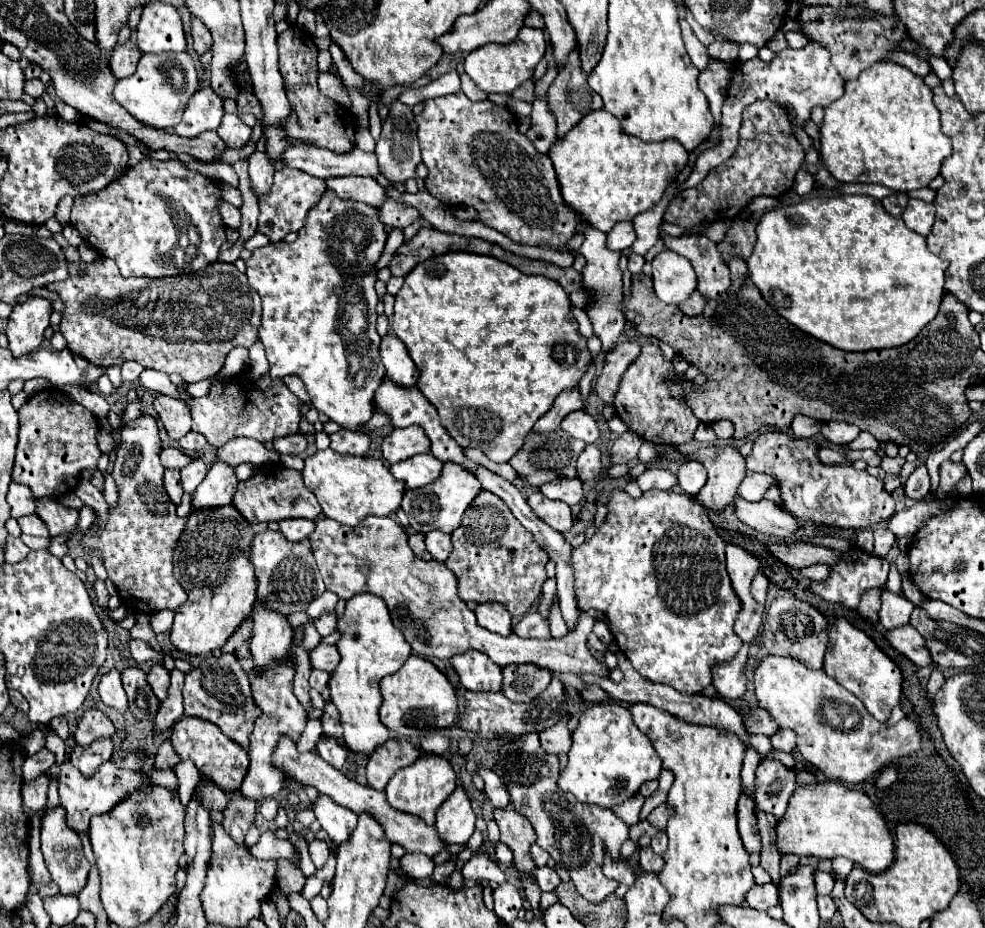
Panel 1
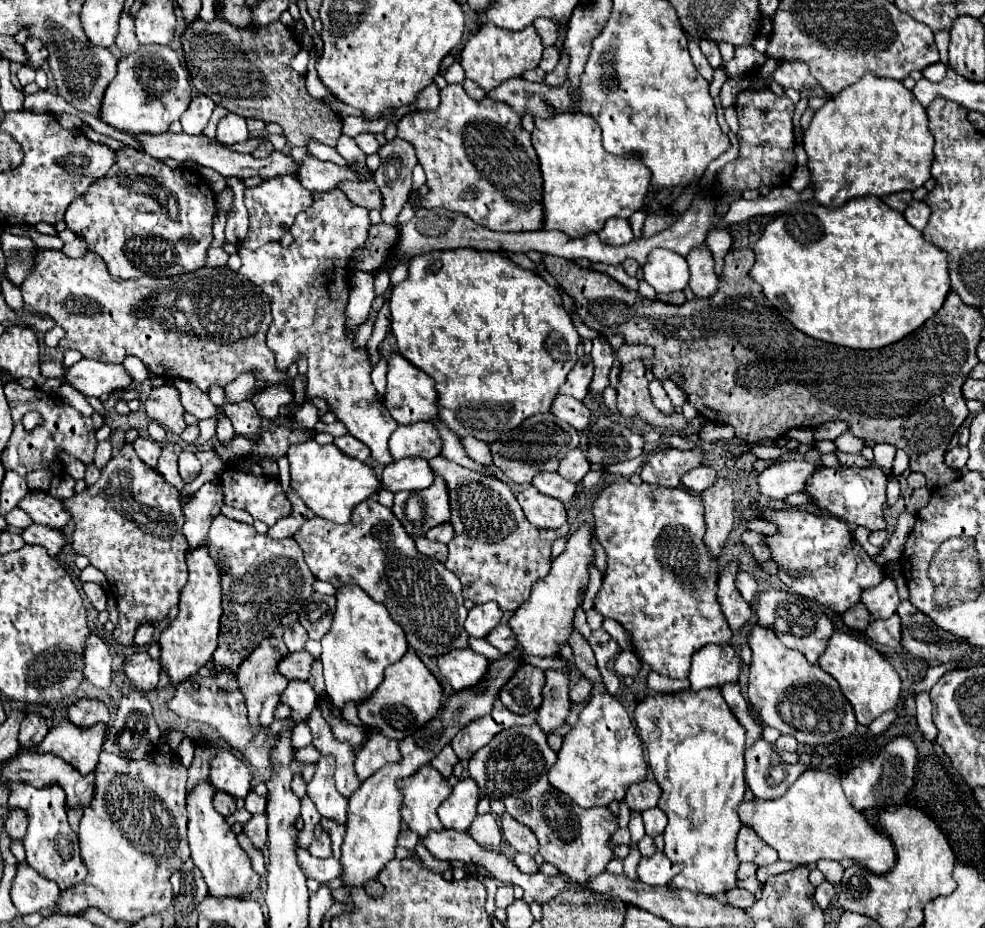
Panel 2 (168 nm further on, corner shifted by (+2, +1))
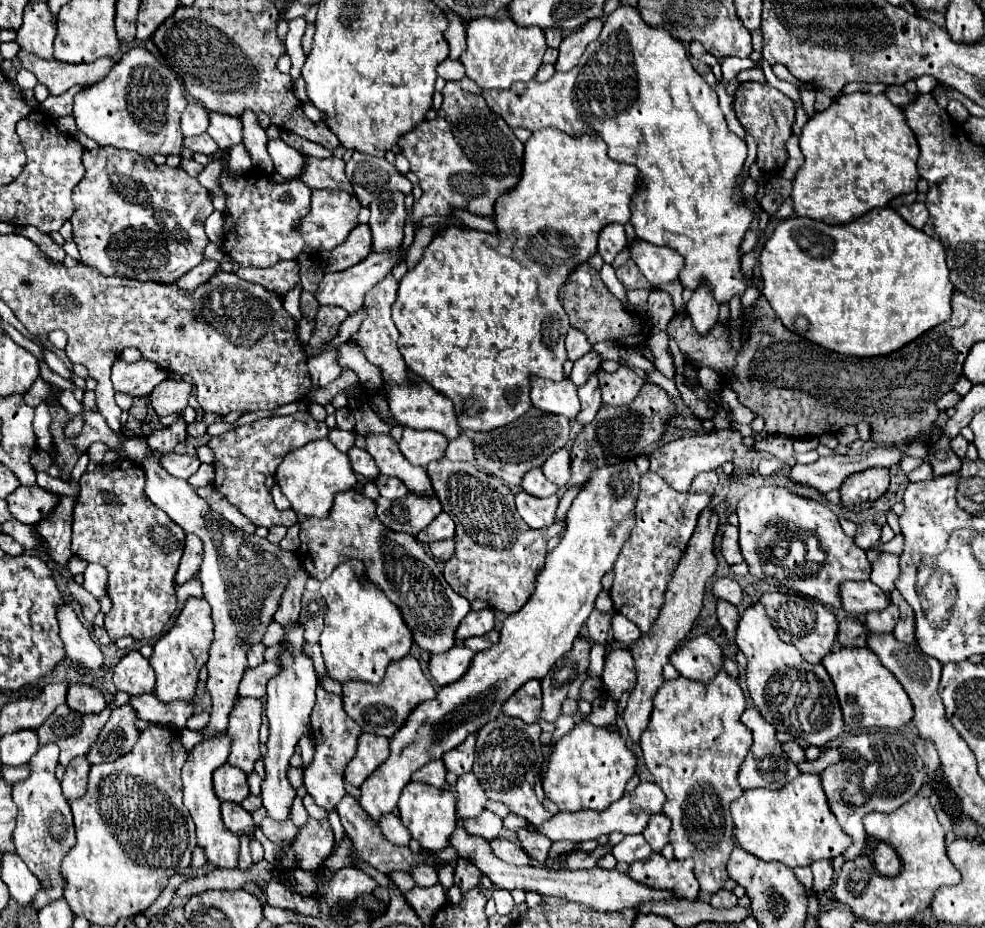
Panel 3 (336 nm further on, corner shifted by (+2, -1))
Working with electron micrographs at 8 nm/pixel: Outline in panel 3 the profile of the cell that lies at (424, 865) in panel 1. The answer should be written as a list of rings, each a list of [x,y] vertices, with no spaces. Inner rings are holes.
[[[383,814],[383,818],[379,818],[379,828],[383,830],[385,838],[397,846],[407,846],[411,840],[409,830],[401,824],[397,814]]]

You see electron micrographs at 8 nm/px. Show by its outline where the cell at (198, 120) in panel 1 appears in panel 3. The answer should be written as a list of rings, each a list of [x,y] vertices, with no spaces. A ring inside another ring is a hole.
[[[191,102],[181,116],[183,136],[203,134],[203,132],[207,132],[207,126],[209,126],[209,112],[199,102]]]

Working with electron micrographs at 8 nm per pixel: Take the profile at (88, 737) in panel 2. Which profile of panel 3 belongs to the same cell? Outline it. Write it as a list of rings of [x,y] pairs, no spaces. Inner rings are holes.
[[[117,692],[114,701],[110,706],[107,706],[103,712],[99,714],[79,714],[75,710],[71,710],[69,706],[57,706],[57,710],[37,728],[37,736],[39,736],[39,742],[41,744],[47,744],[47,742],[53,742],[59,746],[61,754],[59,754],[59,762],[63,766],[69,764],[71,758],[77,758],[77,756],[85,756],[87,750],[91,748],[91,744],[95,742],[97,734],[101,732],[101,728],[105,726],[107,718],[110,717],[111,712],[129,701],[130,695],[125,692]]]

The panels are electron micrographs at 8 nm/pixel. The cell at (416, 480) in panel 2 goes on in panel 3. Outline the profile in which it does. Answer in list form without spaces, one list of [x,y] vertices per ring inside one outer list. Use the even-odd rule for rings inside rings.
[[[381,476],[375,484],[377,484],[381,496],[387,500],[397,500],[397,498],[407,496],[407,486],[403,486],[403,482],[399,482],[399,478]]]

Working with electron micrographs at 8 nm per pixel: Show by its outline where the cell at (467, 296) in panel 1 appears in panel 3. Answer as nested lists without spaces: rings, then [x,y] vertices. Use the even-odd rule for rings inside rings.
[[[543,128],[537,130],[529,136],[525,142],[523,150],[523,180],[511,190],[511,194],[505,194],[495,202],[495,226],[497,232],[479,232],[473,228],[461,228],[461,226],[447,226],[443,228],[431,244],[423,250],[421,260],[415,264],[415,268],[407,270],[407,274],[399,280],[399,296],[397,302],[393,304],[393,320],[395,326],[401,334],[399,338],[399,352],[403,354],[407,366],[421,376],[427,384],[431,384],[437,392],[443,396],[451,398],[455,404],[455,412],[459,418],[459,424],[463,432],[479,432],[479,430],[495,430],[499,426],[505,426],[519,416],[523,416],[533,404],[529,400],[529,390],[531,382],[529,376],[537,374],[541,378],[551,378],[551,380],[563,380],[563,362],[567,360],[565,352],[565,336],[569,330],[569,318],[567,312],[563,310],[563,304],[559,300],[559,290],[563,288],[563,282],[567,282],[569,274],[577,268],[577,264],[587,262],[595,252],[597,252],[597,236],[607,224],[625,224],[631,214],[629,214],[629,202],[635,192],[637,184],[637,170],[631,164],[619,164],[607,156],[607,146],[601,142],[599,136],[595,134],[581,134],[577,138],[567,136],[565,132],[559,132],[555,128]]]

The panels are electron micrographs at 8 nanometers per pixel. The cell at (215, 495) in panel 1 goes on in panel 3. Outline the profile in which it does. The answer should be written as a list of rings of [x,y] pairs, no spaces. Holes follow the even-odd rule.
[[[189,534],[187,542],[185,542],[185,552],[183,552],[179,570],[175,574],[175,584],[177,586],[195,578],[195,574],[199,572],[199,566],[201,566],[201,558],[203,558],[203,542],[197,536]]]

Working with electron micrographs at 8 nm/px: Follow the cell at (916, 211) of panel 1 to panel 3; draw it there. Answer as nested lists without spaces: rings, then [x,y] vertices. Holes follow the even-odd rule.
[[[915,202],[915,204],[911,204],[911,206],[901,206],[901,208],[897,208],[897,212],[903,216],[903,220],[907,222],[907,224],[911,224],[913,228],[923,228],[923,224],[927,222],[927,218],[929,218],[929,212],[927,212],[927,208],[925,208],[925,204],[923,202]]]

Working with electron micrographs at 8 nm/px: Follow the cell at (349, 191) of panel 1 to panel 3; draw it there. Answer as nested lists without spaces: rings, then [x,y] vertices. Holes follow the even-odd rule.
[[[269,138],[267,140],[267,152],[275,164],[275,170],[283,178],[297,178],[301,174],[305,156],[297,152],[295,148],[287,146],[281,138]]]

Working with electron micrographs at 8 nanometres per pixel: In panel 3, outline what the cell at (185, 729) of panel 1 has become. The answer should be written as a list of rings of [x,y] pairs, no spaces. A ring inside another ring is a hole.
[[[223,764],[213,772],[213,786],[215,786],[219,800],[241,804],[249,796],[247,776],[243,774],[243,770],[231,764]]]

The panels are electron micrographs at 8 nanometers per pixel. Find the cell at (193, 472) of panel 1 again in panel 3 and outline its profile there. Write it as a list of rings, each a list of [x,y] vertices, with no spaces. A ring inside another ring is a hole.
[[[175,452],[163,456],[163,468],[165,468],[169,474],[173,474],[173,476],[177,476],[177,478],[183,478],[183,480],[187,480],[189,476],[193,476],[193,474],[197,472],[199,464],[201,464],[201,462],[199,462],[197,456],[175,454]]]

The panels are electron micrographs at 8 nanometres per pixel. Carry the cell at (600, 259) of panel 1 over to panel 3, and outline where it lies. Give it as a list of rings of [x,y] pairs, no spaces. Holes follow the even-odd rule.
[[[591,374],[589,380],[583,386],[579,386],[579,400],[581,400],[581,412],[577,414],[575,422],[585,426],[595,418],[595,414],[601,408],[601,390],[595,374]]]

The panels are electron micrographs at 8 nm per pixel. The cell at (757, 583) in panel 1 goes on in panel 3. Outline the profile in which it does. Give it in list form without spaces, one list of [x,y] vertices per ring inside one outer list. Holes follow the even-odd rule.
[[[719,578],[719,580],[715,580],[711,592],[713,592],[713,596],[717,600],[725,600],[725,602],[729,602],[733,606],[739,606],[741,600],[743,600],[743,590],[733,578]]]

